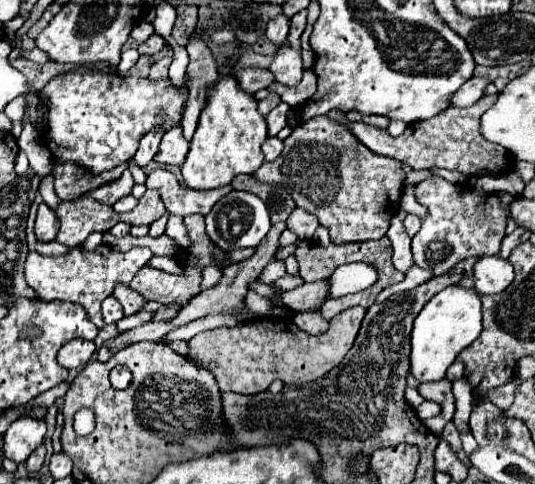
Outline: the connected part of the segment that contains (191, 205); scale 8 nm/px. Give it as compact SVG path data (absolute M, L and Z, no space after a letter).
M163 168L151 170L145 186L159 190L165 208L171 214L179 214L179 216L189 216L189 214L205 216L221 196L233 190L231 186L223 186L215 190L191 190L187 186L181 186L175 174Z

